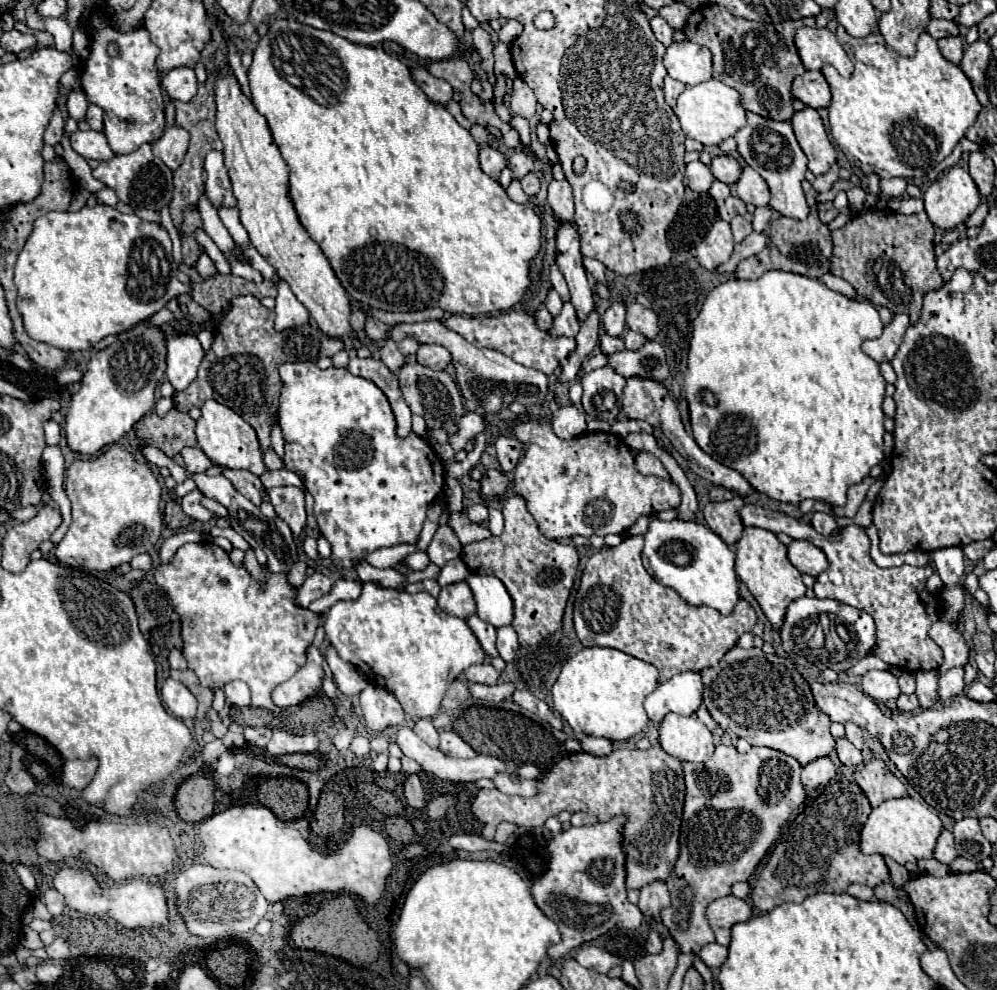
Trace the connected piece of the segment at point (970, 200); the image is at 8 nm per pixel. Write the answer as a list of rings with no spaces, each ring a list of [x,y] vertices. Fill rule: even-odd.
[[[955,165],[945,177],[925,189],[923,201],[929,221],[947,231],[955,229],[979,207],[981,195],[971,175]]]

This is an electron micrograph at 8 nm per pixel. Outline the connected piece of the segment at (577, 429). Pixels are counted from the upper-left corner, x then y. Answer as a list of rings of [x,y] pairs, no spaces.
[[[573,405],[561,407],[553,414],[552,428],[561,439],[571,440],[585,432],[585,415]]]

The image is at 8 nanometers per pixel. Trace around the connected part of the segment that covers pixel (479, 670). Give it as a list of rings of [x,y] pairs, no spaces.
[[[481,663],[481,665],[471,665],[471,667],[465,671],[465,677],[467,677],[467,681],[473,681],[473,683],[495,685],[497,679],[499,679],[499,673],[493,669],[493,665]]]

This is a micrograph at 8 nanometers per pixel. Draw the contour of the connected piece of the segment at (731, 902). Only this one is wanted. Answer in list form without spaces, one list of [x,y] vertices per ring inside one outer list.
[[[727,895],[727,897],[721,897],[721,899],[713,901],[707,907],[705,915],[707,915],[709,927],[715,933],[715,941],[719,945],[725,945],[727,947],[729,945],[727,935],[731,933],[731,927],[735,923],[747,921],[753,915],[753,911],[751,911],[751,907],[743,899],[737,899],[733,895]]]

